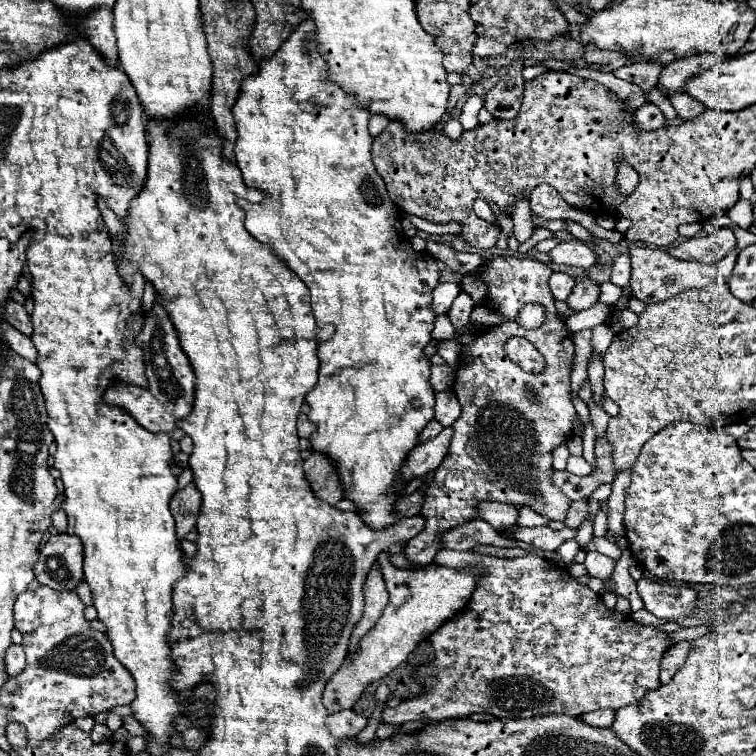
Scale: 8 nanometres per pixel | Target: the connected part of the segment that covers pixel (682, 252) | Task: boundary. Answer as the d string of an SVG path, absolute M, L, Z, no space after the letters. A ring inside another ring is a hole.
M729 227L717 229L713 235L691 237L671 247L667 253L681 261L697 261L697 263L717 263L735 247L735 235Z

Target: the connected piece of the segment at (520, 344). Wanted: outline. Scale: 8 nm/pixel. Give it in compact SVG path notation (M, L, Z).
M523 337L509 339L505 345L505 351L513 363L517 363L521 369L525 369L529 373L539 373L545 369L545 361L543 361L541 353Z

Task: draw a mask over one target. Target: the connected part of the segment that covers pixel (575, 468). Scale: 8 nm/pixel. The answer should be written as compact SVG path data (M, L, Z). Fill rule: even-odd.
M569 457L567 471L575 473L575 475L589 475L593 469L591 469L591 465L583 457Z

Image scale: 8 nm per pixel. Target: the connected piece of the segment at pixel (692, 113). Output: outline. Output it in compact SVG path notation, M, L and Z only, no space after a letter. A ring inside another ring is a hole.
M681 93L681 95L671 95L669 97L671 105L675 107L675 111L679 113L679 117L685 121L685 119L695 119L701 115L701 111L705 111L705 105L699 103L697 99L689 97L687 93Z

